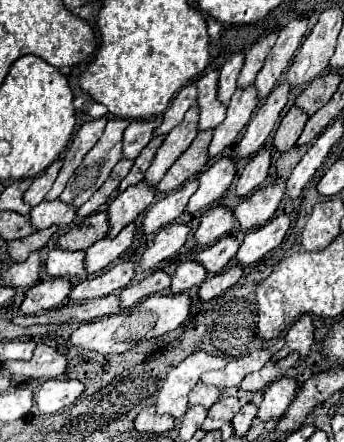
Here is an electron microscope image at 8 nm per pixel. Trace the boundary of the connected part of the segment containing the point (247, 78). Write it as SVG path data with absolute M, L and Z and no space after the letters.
M271 32L271 34L263 36L263 38L259 38L259 40L247 50L245 64L243 64L243 70L241 70L241 74L239 74L237 86L249 86L249 84L255 82L255 76L257 76L257 72L263 68L263 60L267 58L269 50L273 48L275 38L277 38L277 32Z

